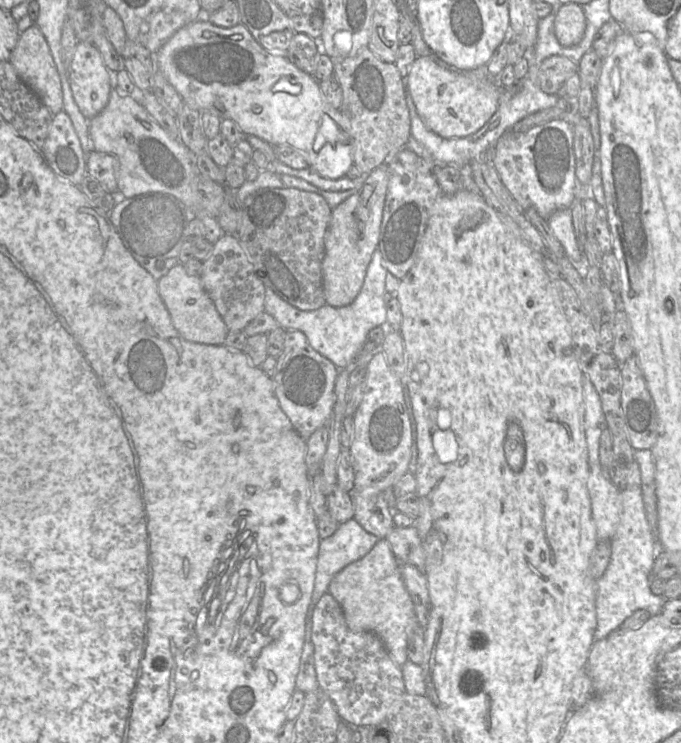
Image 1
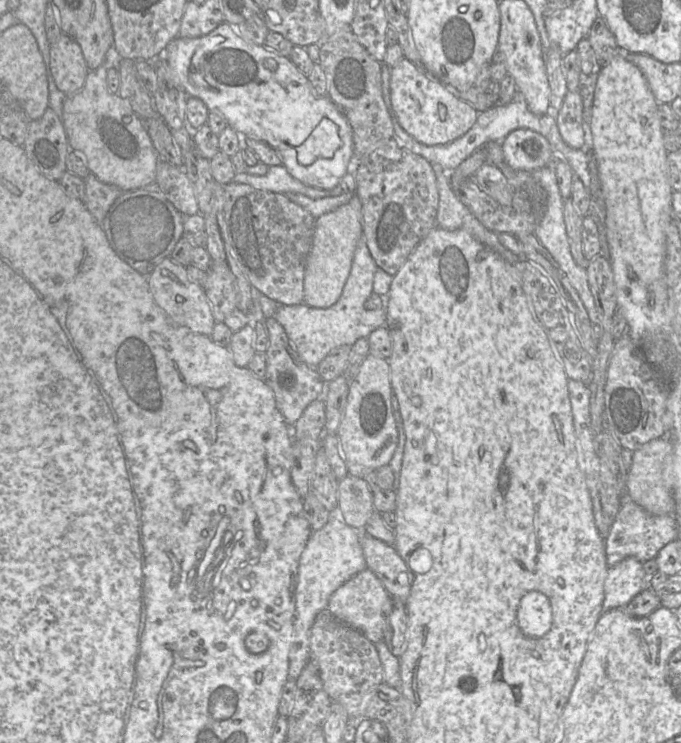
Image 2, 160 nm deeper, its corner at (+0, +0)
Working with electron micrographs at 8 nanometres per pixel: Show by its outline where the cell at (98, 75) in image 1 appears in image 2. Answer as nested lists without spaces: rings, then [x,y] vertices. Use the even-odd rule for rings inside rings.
[[[67,34],[50,44],[50,71],[57,88],[70,96],[85,83],[89,68],[80,45]]]

